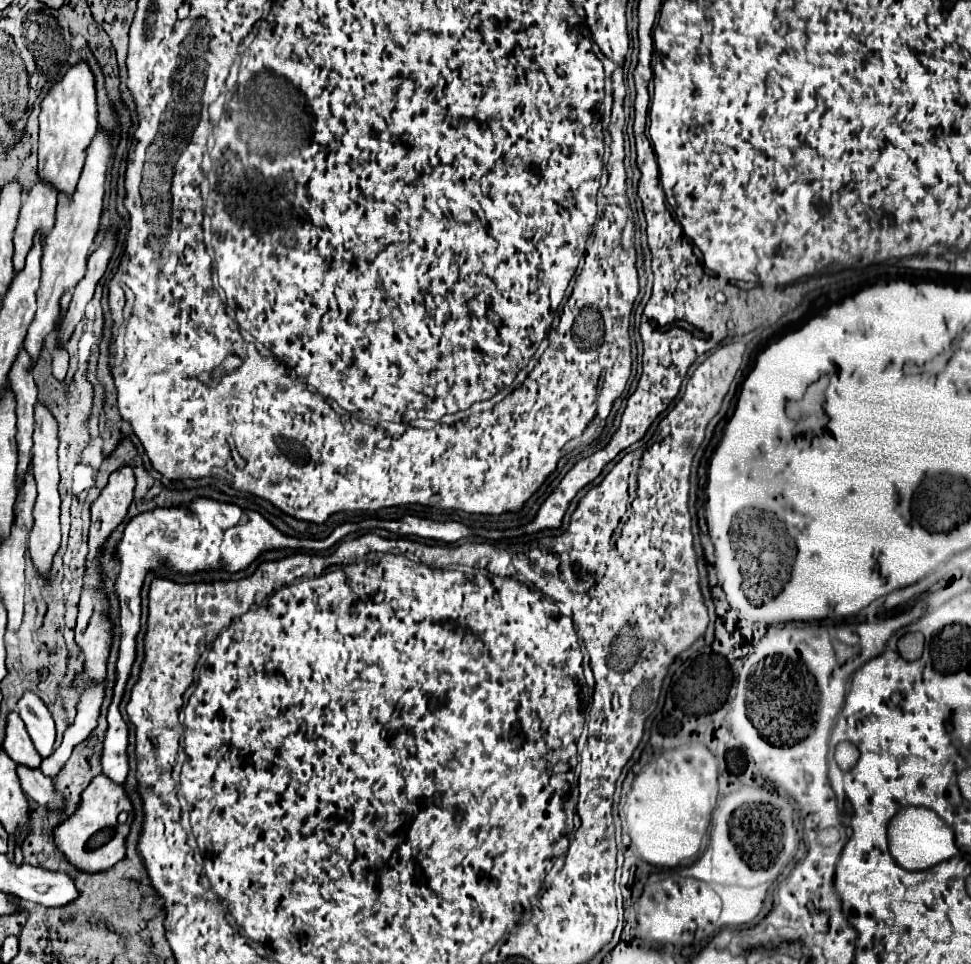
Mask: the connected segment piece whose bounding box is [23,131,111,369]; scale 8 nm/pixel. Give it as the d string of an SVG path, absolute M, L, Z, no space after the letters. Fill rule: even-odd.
M97 131L93 137L89 149L87 149L87 161L81 173L81 179L77 183L75 193L69 197L59 197L57 205L57 221L51 233L45 237L43 245L43 257L41 257L41 287L37 291L37 313L33 323L29 325L23 349L27 351L31 359L31 369L35 367L39 353L43 349L45 339L55 331L57 321L61 317L59 299L63 293L75 289L79 279L85 275L85 263L91 255L95 233L99 231L99 219L101 219L101 203L105 193L105 175L107 175L107 163L111 159L111 143L109 135L105 131Z

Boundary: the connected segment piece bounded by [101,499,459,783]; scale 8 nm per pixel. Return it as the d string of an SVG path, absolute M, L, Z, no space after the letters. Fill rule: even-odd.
M197 499L187 507L173 507L173 509L155 509L149 513L141 513L133 517L127 527L125 535L119 543L119 575L117 575L117 597L121 603L121 649L119 649L119 661L117 661L117 683L115 683L115 693L113 701L109 705L107 721L109 729L105 733L105 749L101 757L101 767L107 777L111 777L115 783L125 783L127 773L129 773L129 755L127 755L127 745L129 745L129 727L123 721L119 713L119 703L125 693L125 685L131 677L131 667L135 663L137 655L137 633L141 629L141 601L139 593L145 581L145 575L149 571L159 571L159 567L171 569L179 575L193 575L197 571L215 571L215 569L225 569L227 573L237 573L245 571L261 553L265 551L275 551L275 549L305 549L305 551L323 551L333 547L337 541L350 533L362 529L387 529L399 537L421 537L421 539L433 539L433 541L443 541L443 543L455 543L459 541L459 523L447 521L431 521L431 519L419 519L413 515L405 515L397 520L382 520L377 518L367 518L357 523L344 523L339 525L327 539L315 541L315 539L295 539L279 533L263 515L257 511L241 509L231 503L221 503L213 499Z

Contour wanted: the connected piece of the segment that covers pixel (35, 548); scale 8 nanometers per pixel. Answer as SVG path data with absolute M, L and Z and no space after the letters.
M35 405L35 433L33 433L33 477L37 483L37 501L35 501L35 525L29 537L29 555L33 561L35 571L41 577L49 577L51 565L53 565L53 557L59 549L61 543L61 529L59 529L59 469L57 469L57 427L55 427L55 419L51 417L49 409L45 409L45 405Z

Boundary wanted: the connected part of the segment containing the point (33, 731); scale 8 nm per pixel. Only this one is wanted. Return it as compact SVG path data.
M25 693L17 703L17 713L25 721L35 749L41 753L41 757L49 757L55 743L55 723L49 709L37 695Z

